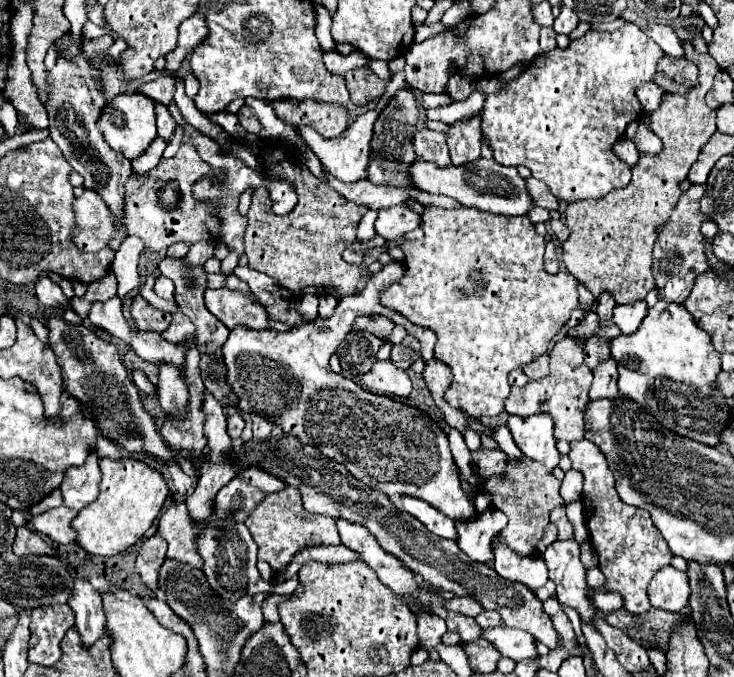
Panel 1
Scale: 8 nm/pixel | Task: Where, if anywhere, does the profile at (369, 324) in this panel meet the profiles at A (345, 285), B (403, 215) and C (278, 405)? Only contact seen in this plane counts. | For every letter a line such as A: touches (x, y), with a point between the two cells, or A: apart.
A: apart
B: apart
C: touches (374, 314)

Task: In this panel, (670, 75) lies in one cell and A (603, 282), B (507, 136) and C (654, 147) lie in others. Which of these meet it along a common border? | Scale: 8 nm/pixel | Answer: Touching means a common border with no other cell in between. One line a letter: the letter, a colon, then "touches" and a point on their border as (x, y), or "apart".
A: touches (694, 84)
B: touches (658, 67)
C: apart

